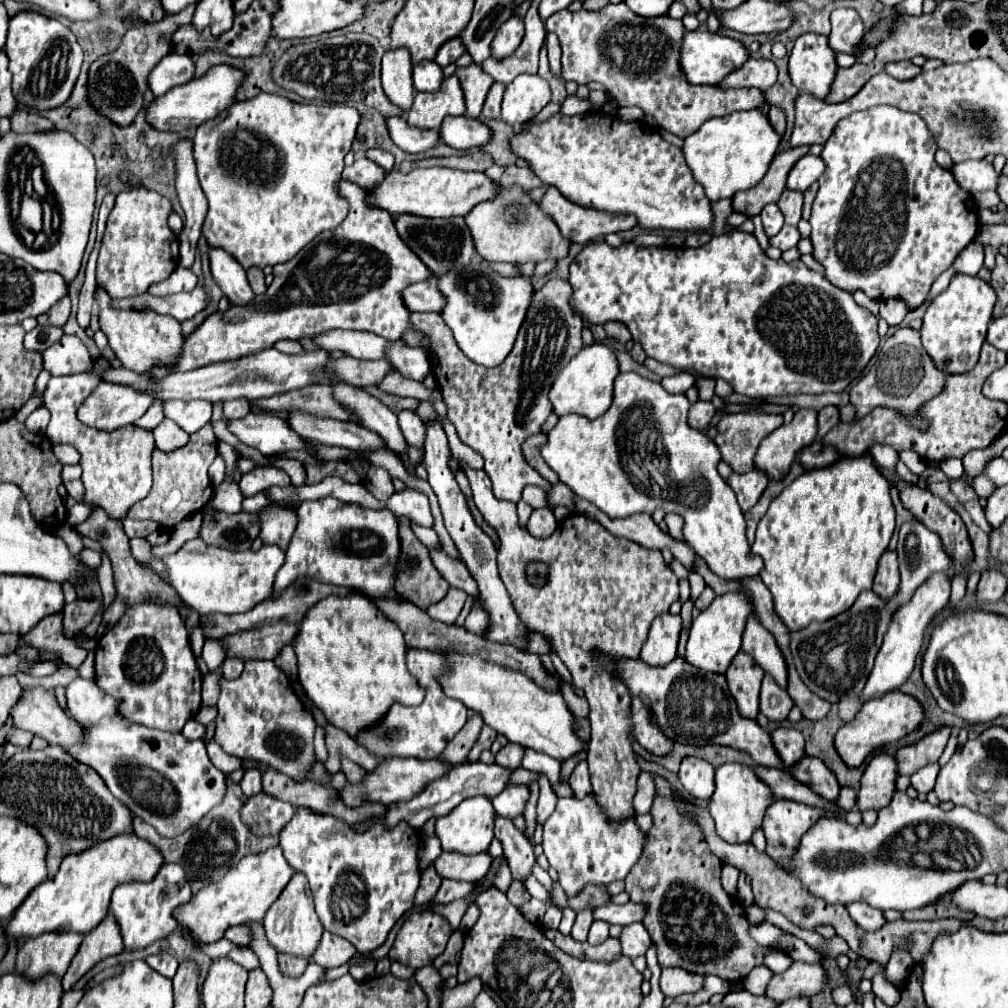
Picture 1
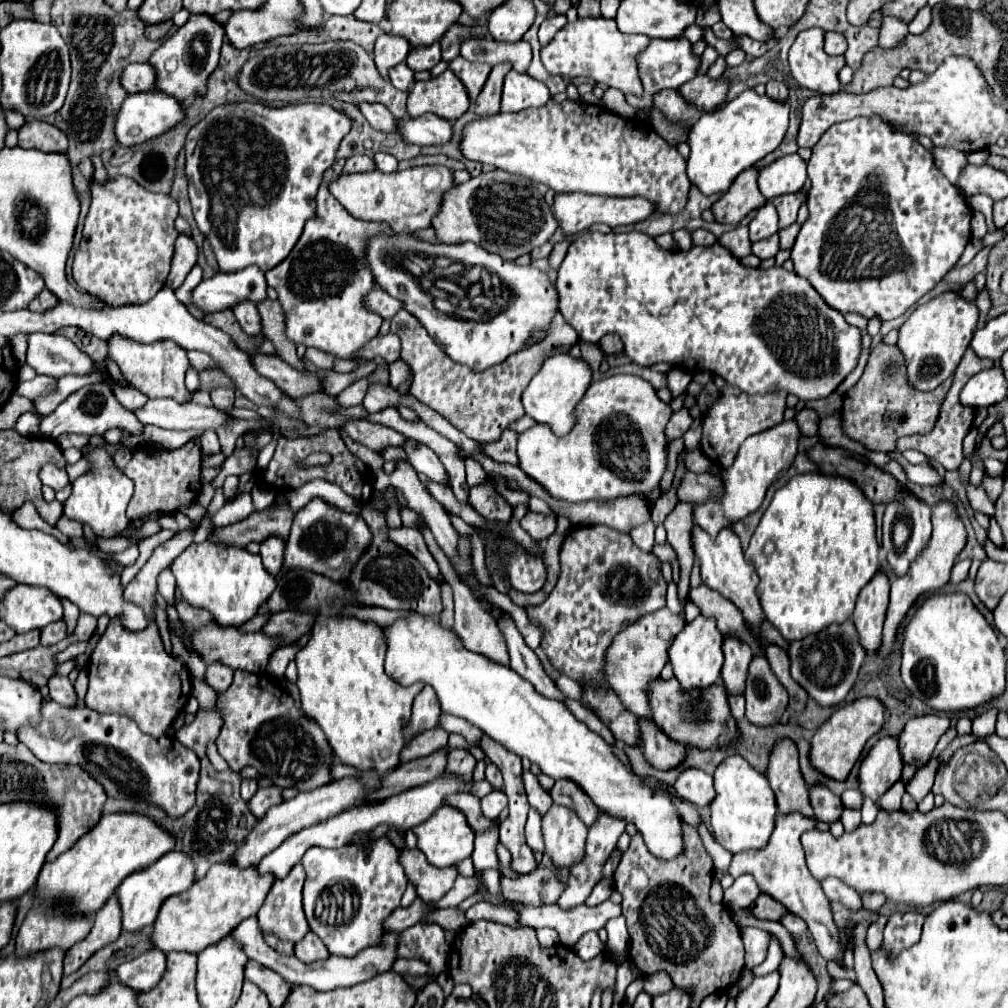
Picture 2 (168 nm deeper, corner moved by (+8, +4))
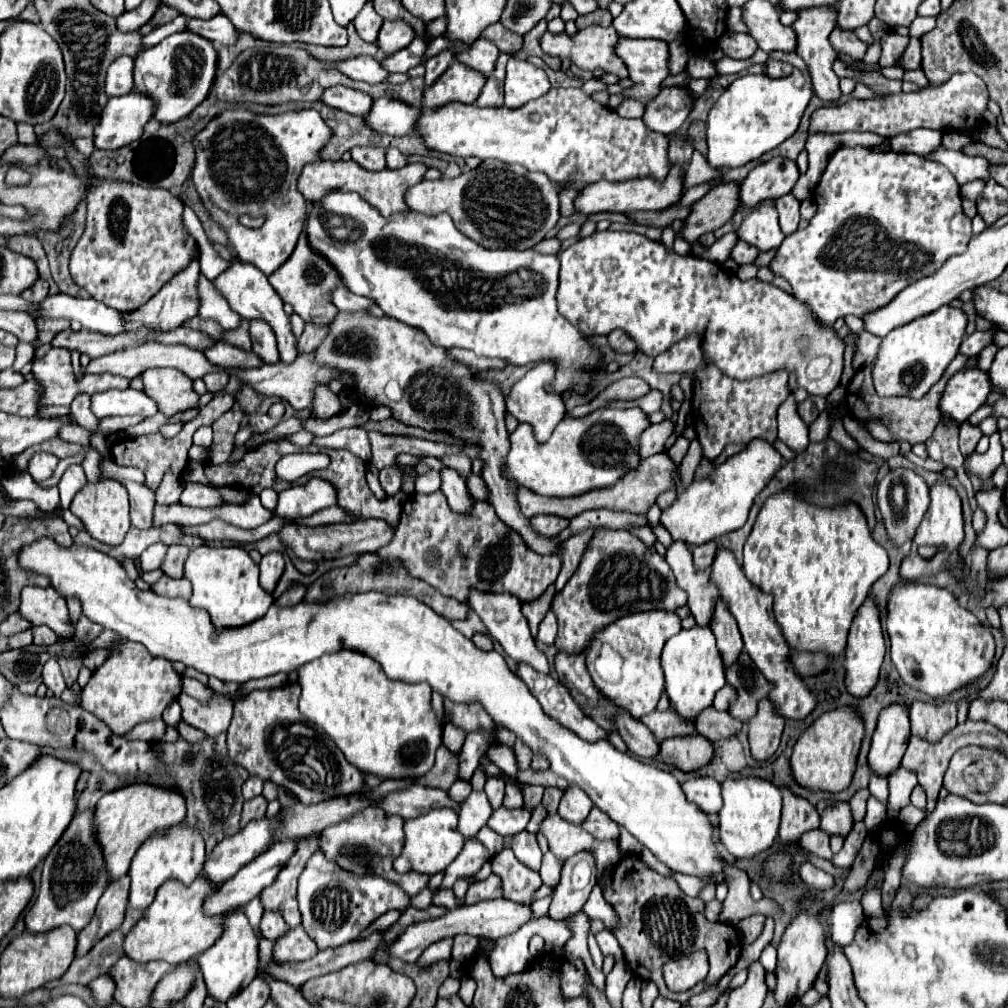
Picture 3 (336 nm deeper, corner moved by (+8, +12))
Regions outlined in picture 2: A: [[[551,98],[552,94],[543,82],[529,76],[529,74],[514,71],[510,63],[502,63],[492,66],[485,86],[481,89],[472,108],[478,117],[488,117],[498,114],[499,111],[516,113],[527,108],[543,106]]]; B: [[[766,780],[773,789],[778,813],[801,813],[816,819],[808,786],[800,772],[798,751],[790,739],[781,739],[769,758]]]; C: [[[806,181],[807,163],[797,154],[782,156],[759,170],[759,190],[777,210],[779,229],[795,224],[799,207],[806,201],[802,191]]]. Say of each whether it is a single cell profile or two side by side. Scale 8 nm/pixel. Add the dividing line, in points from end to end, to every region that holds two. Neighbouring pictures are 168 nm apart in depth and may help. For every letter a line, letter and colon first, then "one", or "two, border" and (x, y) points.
A: two, border (512, 69), (503, 78), (500, 110)
B: one
C: two, border (801, 191), (777, 195), (772, 201)

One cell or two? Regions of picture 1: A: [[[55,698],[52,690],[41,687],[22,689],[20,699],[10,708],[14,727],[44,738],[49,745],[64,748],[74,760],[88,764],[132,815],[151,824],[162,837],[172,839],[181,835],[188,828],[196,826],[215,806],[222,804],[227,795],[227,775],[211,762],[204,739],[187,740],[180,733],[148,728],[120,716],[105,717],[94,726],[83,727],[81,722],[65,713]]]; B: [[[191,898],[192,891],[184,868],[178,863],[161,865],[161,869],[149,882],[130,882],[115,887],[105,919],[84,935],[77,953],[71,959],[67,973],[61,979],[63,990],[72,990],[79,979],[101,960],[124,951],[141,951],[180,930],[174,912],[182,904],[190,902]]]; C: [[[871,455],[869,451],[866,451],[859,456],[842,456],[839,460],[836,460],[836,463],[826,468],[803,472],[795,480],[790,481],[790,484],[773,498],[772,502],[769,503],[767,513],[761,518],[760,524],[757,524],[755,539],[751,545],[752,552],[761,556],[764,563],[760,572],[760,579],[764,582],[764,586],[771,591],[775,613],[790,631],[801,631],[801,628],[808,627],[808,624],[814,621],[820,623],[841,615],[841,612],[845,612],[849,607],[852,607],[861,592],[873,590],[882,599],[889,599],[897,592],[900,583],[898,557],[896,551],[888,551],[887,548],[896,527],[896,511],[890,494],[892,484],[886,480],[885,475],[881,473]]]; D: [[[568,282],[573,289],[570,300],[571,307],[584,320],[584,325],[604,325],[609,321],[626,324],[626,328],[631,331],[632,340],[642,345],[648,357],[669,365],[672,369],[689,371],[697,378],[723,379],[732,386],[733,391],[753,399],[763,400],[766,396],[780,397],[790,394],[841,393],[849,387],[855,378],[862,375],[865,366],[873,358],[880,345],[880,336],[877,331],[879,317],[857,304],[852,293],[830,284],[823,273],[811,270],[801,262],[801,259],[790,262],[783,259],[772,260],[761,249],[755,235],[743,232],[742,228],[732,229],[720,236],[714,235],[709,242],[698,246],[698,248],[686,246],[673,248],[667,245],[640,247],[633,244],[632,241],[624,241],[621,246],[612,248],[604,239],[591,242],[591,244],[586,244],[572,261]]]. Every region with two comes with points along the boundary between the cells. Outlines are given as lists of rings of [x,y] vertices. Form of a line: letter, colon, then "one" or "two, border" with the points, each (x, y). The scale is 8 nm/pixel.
A: two, border (84, 727), (83, 740), (74, 743), (66, 749)
B: two, border (108, 913), (114, 917), (124, 950)
C: two, border (887, 551), (877, 560), (871, 585), (872, 589)
D: one

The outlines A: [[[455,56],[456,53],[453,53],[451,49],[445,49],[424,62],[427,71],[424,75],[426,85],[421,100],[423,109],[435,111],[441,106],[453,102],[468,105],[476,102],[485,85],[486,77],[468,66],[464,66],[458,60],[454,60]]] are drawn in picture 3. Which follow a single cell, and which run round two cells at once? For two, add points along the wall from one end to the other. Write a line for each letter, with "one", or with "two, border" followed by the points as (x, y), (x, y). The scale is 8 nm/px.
A: two, border (454, 61), (431, 83), (426, 85)

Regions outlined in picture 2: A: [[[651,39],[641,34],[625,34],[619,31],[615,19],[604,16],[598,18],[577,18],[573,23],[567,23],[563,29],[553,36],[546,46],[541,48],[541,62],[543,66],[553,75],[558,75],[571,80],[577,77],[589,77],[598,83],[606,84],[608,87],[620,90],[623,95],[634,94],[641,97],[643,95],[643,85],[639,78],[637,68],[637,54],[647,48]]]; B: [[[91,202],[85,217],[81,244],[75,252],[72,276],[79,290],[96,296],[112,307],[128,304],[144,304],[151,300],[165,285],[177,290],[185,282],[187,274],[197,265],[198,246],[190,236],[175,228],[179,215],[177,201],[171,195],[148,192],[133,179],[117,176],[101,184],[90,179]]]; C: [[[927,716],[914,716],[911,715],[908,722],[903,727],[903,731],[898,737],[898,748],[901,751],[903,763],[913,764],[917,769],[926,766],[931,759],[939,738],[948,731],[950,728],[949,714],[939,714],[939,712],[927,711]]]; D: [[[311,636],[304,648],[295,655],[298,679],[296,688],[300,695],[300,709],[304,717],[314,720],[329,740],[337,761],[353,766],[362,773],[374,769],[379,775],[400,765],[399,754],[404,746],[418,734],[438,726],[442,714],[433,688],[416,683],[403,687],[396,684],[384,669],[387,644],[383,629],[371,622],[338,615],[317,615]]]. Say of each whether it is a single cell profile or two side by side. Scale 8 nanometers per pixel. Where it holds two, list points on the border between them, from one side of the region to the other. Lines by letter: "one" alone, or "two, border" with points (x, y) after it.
A: one
B: two, border (180, 233), (175, 240), (169, 272), (165, 281), (166, 284)
C: one
D: two, border (424, 685), (411, 704), (410, 717), (403, 728), (406, 743)

